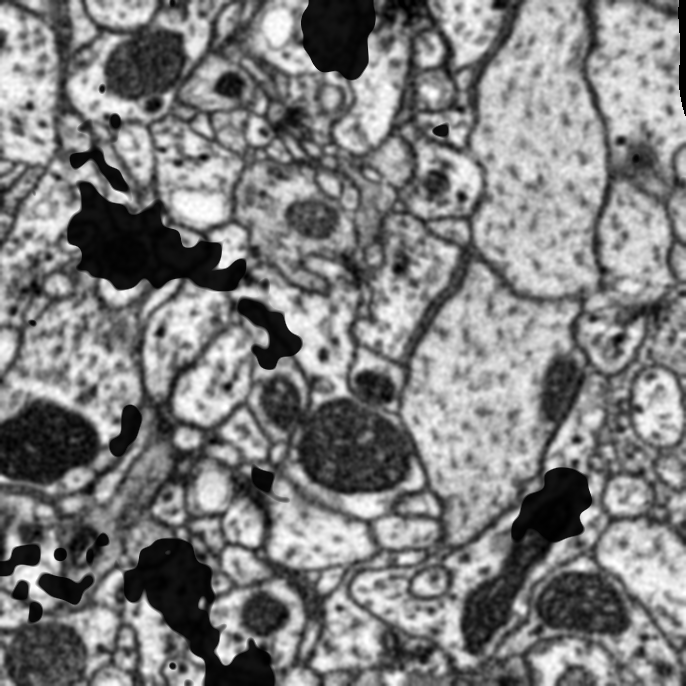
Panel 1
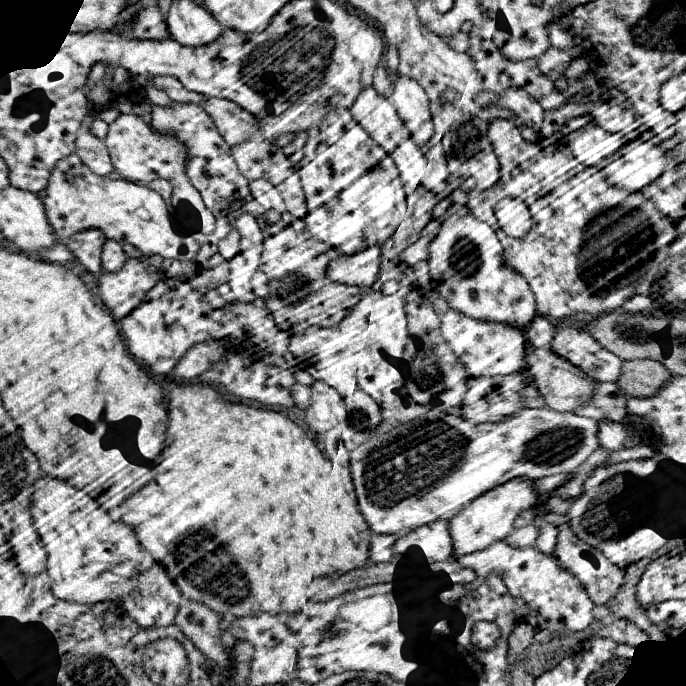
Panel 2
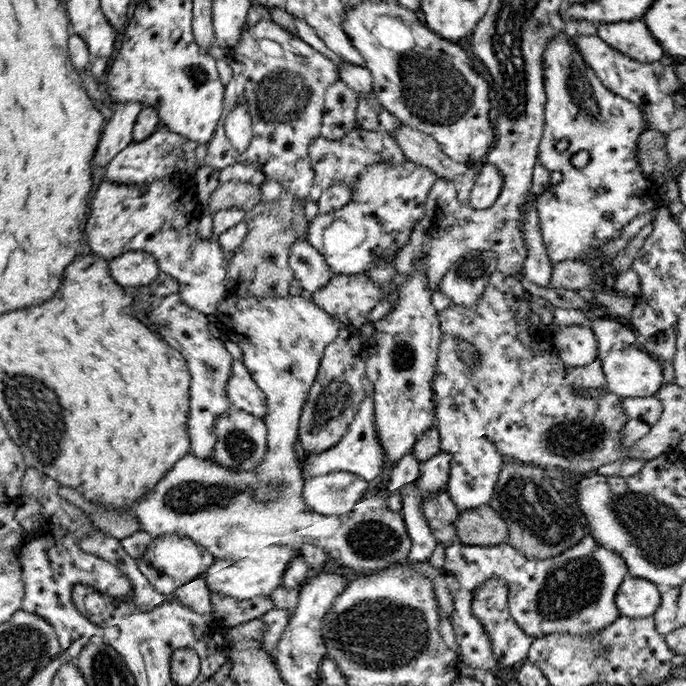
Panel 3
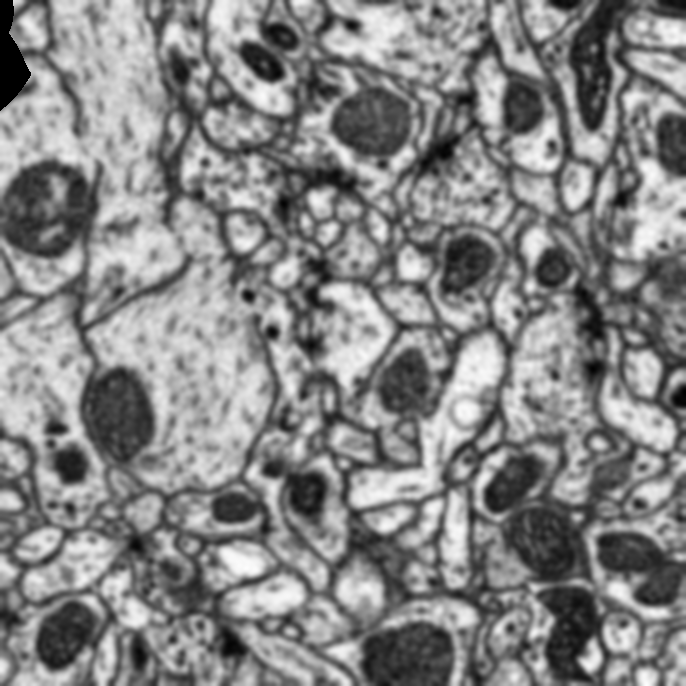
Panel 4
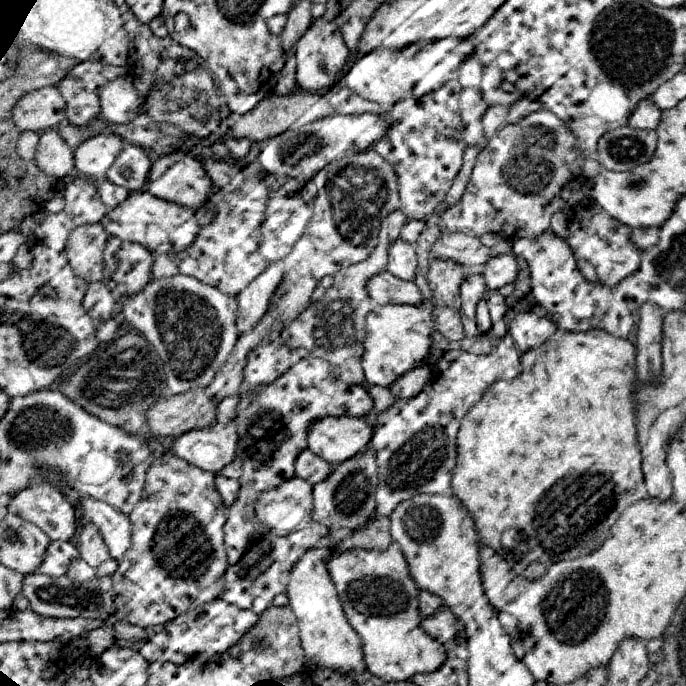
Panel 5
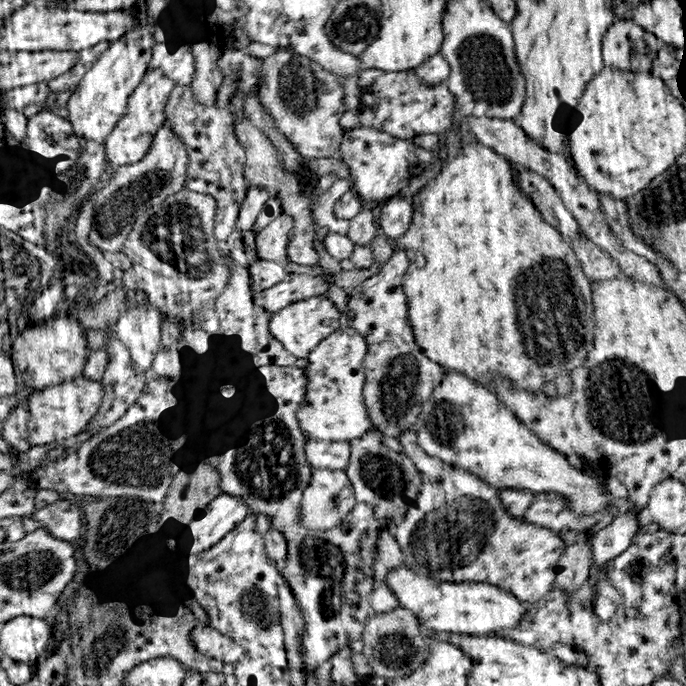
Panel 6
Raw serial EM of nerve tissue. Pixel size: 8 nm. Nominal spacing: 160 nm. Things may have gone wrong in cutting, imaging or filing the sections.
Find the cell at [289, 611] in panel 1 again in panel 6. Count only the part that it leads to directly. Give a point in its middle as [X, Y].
[247, 601]

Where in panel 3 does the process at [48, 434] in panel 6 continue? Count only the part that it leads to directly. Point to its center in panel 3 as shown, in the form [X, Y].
[630, 372]

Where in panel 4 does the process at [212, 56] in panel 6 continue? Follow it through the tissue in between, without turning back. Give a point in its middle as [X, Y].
[357, 257]

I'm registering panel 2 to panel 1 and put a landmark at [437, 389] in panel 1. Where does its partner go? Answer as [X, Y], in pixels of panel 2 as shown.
[299, 480]

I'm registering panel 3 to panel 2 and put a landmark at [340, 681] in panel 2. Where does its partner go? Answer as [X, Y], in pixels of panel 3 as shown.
[35, 620]

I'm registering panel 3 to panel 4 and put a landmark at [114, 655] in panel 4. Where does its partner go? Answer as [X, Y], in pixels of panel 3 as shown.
[81, 664]

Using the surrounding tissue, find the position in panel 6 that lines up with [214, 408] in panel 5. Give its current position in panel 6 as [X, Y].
[204, 485]

